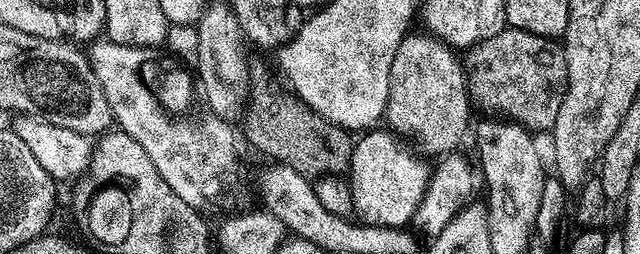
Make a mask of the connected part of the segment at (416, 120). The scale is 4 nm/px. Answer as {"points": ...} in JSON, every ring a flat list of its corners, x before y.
{"points":[[409,33,402,41,402,45,398,45,398,53,394,53,394,65,390,65,390,93,386,123,391,130,403,136,416,137,430,151,452,153,459,148,456,146,463,141,464,134,467,131,469,134,470,131,468,118,472,115,473,104,470,102,466,67,461,56,459,59,456,56,459,54,443,39,431,33,423,34]]}

